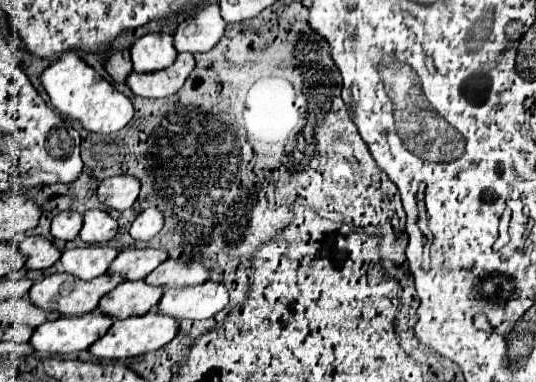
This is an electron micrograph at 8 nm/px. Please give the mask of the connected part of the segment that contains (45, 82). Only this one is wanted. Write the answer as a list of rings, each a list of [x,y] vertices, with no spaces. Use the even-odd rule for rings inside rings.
[[[76,52],[62,54],[54,64],[42,72],[42,86],[50,96],[50,102],[66,116],[76,118],[86,130],[110,134],[122,130],[134,116],[130,98],[118,92],[110,82],[106,82],[92,66],[88,66]]]

